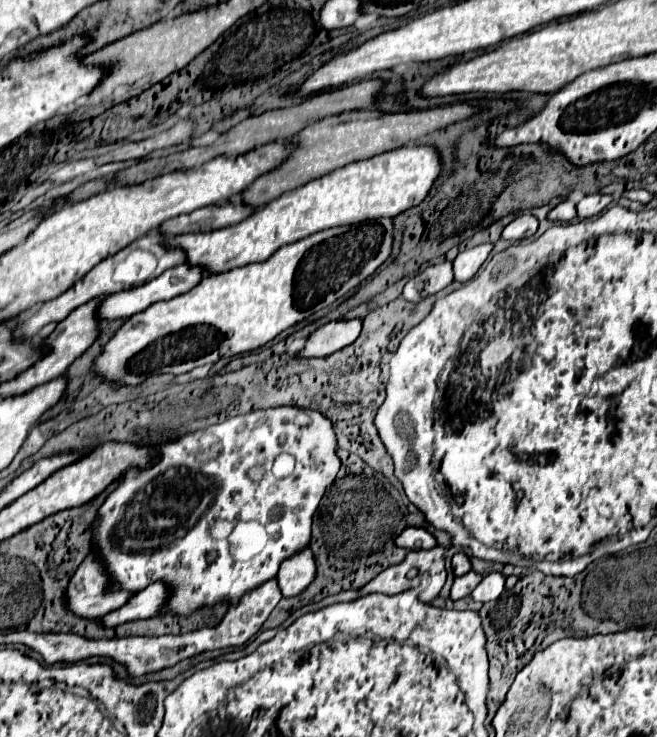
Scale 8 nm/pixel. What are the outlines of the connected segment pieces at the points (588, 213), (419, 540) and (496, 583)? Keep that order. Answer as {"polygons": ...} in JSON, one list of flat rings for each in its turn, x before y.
{"polygons":[[[589,194,585,196,579,204,577,204,577,216,585,216,585,218,591,218,591,216,597,216,601,214,609,204,611,204,611,196,609,194]],[[407,526,397,538,395,544,405,548,405,550,431,550,435,548,435,538,425,530,425,528,415,528,415,526]],[[491,572,491,574,487,574,487,576,481,580,481,584,471,592,471,598,473,598,475,602,481,602,481,604,493,602,493,600,497,600,497,598,501,596,501,592,505,590,503,586,505,586,505,576,499,574,499,572]]]}

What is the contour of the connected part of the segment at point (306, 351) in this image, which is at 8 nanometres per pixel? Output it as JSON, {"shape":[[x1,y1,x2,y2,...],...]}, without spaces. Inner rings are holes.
{"shape":[[335,320,309,334,305,346,297,352,301,358,329,356,345,346,349,346,361,332,361,320]]}

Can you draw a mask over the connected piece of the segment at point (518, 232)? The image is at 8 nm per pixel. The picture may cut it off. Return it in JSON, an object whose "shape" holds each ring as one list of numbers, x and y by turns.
{"shape":[[521,214,511,224,505,226,501,238,503,240,513,240,513,242,523,240,523,238,533,236,537,232,537,226,539,226,539,222,537,222,537,218,533,214]]}

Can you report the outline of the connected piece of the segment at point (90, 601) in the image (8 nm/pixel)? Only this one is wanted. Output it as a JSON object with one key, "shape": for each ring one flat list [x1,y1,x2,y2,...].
{"shape":[[87,558,69,580,63,594,63,606,79,618,101,618,121,608,131,598,127,592,103,592,103,584,107,584,103,568]]}

